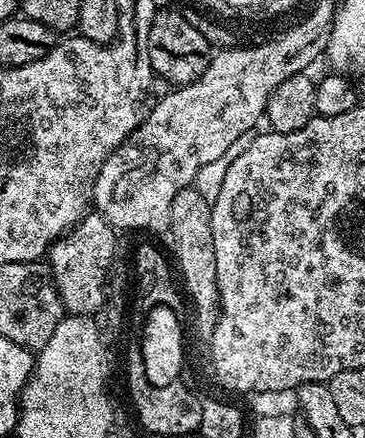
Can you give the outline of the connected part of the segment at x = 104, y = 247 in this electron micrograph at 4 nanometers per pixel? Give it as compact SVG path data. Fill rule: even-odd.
M91 210L70 232L63 233L47 252L45 260L55 289L70 315L90 317L104 307L108 271L116 259L115 235L117 232L113 225L99 211Z

